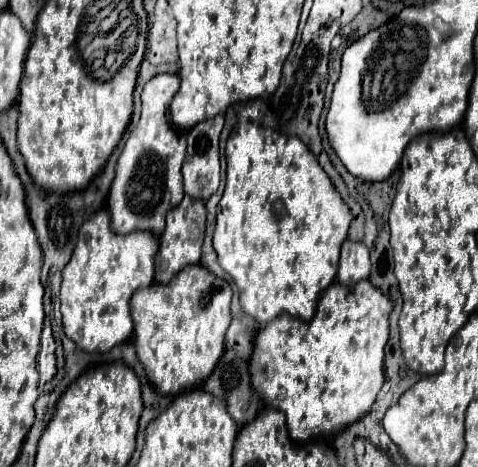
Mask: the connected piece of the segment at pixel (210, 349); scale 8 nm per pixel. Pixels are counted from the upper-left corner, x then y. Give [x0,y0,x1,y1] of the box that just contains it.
[131,265,231,395]

